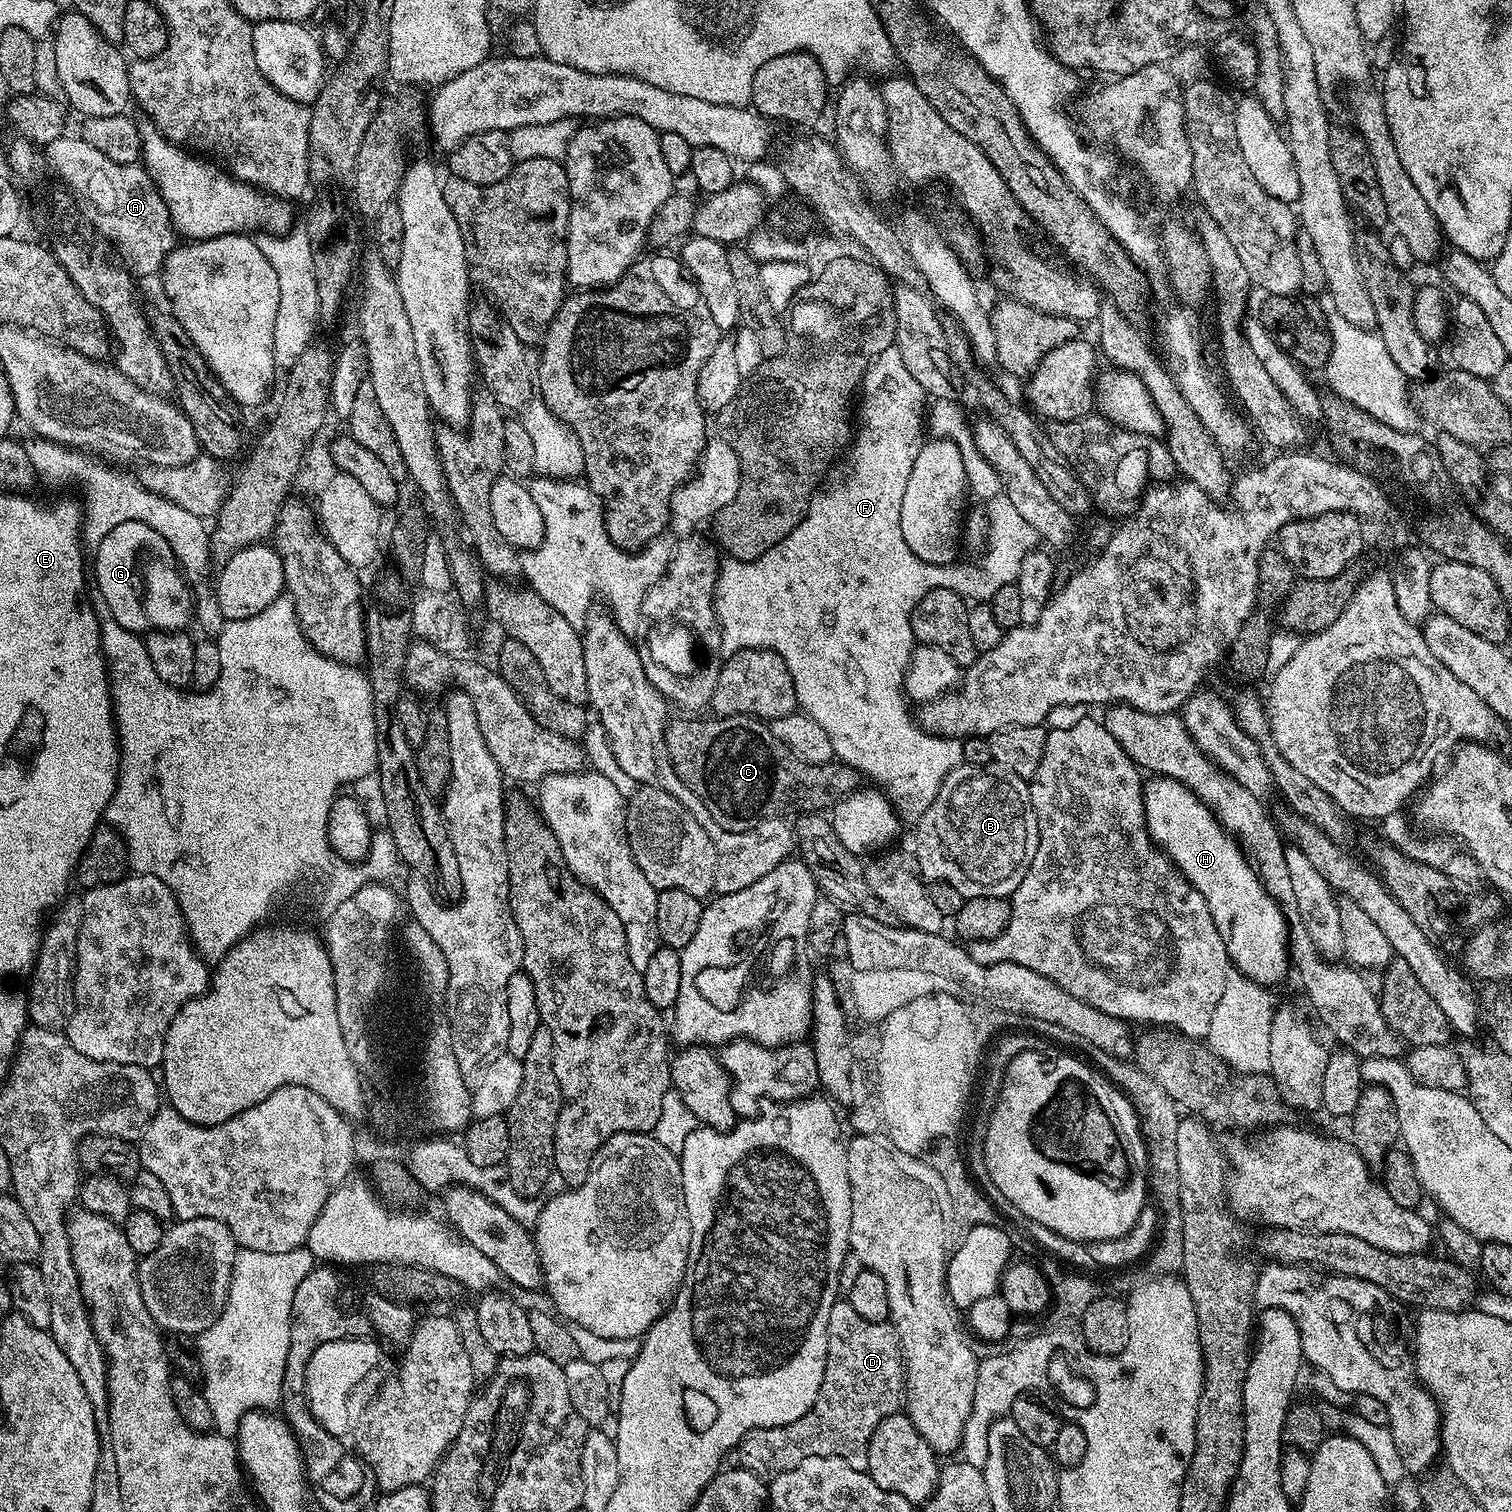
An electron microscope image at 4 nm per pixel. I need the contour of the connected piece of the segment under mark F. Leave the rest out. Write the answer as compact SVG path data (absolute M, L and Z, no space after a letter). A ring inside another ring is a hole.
M895 346L882 350L882 354L878 354L878 358L872 360L872 365L866 370L862 381L863 392L864 397L861 400L859 397L858 408L860 404L860 416L864 421L858 424L855 429L854 439L851 441L850 451L847 453L847 456L849 455L848 465L836 477L833 475L827 481L827 484L829 483L828 488L826 484L813 495L800 524L794 530L790 530L790 534L786 534L786 538L779 540L770 550L762 553L757 560L728 558L719 565L714 593L714 620L715 623L720 625L719 647L725 648L725 653L741 652L747 648L769 648L771 652L777 652L790 670L790 678L794 682L799 711L810 718L814 718L814 722L818 722L818 726L822 726L822 730L826 730L826 734L830 734L830 746L833 753L838 754L839 763L849 764L854 771L860 773L861 777L868 779L869 776L870 779L874 780L872 782L883 789L890 797L893 809L901 821L919 822L926 814L926 810L930 810L934 798L938 798L938 790L942 786L942 782L946 782L948 775L959 764L964 763L964 746L959 739L951 736L938 736L934 732L926 731L925 728L920 727L913 709L912 712L908 709L910 701L904 691L904 674L912 660L912 649L917 643L917 638L912 633L914 606L918 606L918 602L922 602L922 598L931 588L955 588L957 590L972 588L973 597L971 599L973 601L991 601L994 590L1002 590L1002 586L1016 583L1026 554L1037 551L1041 538L1034 530L1034 526L1030 526L1030 522L1026 522L1026 518L1022 518L1022 514L1018 514L1014 502L1010 502L1008 496L1001 494L987 501L986 504L988 530L986 547L982 552L984 568L975 568L972 564L960 565L960 562L951 564L922 562L922 558L918 558L914 554L914 550L910 550L910 546L906 546L906 538L902 538L902 522L900 519L902 518L902 497L904 497L906 491L906 481L910 479L910 470L914 470L914 458L918 458L918 450L926 442L926 404L924 408L926 394L922 390L922 386L918 386L914 374L910 374L910 370L906 370L906 362L902 362L902 354Z

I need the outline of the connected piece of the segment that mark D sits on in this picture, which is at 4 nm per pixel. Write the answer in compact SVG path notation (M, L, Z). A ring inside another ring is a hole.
M837 1299L836 1305L830 1310L828 1323L826 1374L822 1378L822 1386L818 1390L814 1406L809 1412L802 1414L798 1422L773 1428L755 1428L745 1434L738 1445L739 1467L761 1478L771 1478L786 1470L794 1470L794 1466L798 1466L798 1462L806 1458L837 1456L850 1466L854 1466L854 1470L867 1472L870 1438L874 1430L878 1430L878 1422L882 1422L882 1418L890 1414L901 1411L905 1400L904 1357L900 1355L900 1339L896 1336L896 1329L888 1322L866 1322L866 1318L862 1318L862 1314L857 1314L847 1299Z

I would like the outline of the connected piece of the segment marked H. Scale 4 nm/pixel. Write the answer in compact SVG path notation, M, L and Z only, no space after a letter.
M1157 775L1152 781L1149 779L1145 783L1144 817L1148 833L1157 848L1169 856L1181 874L1192 883L1194 890L1198 890L1198 894L1206 898L1210 918L1214 918L1214 926L1218 926L1218 934L1222 934L1222 942L1228 951L1231 967L1261 986L1273 986L1272 984L1278 983L1290 972L1290 924L1289 921L1284 921L1285 909L1277 904L1264 888L1251 859L1240 847L1240 841L1220 825L1215 812L1203 804L1196 797L1196 793L1187 788L1181 780L1175 780L1170 776Z

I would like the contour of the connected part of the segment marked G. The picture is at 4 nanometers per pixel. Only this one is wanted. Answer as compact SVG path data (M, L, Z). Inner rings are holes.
M142 520L114 526L94 549L96 588L108 607L107 615L137 634L175 632L194 620L193 589L178 565L174 550L159 527Z

